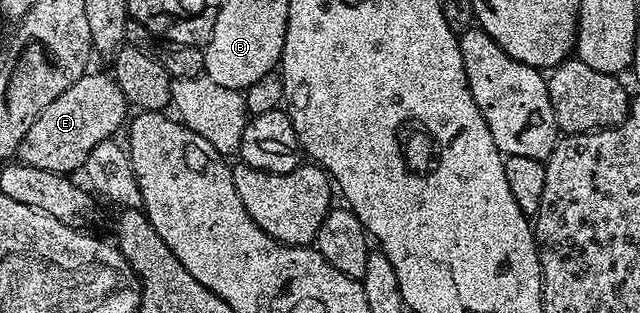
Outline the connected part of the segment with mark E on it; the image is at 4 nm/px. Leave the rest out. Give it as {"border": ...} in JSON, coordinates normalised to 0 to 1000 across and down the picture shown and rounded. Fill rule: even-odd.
{"border":[[[134,233],[116,259],[97,310],[84,310],[84,323],[66,348],[59,387],[39,422],[34,508],[42,530],[89,553],[123,550],[144,466],[161,444],[177,441],[183,428],[180,419],[195,403],[203,332],[191,284],[173,236],[144,236]]]}

